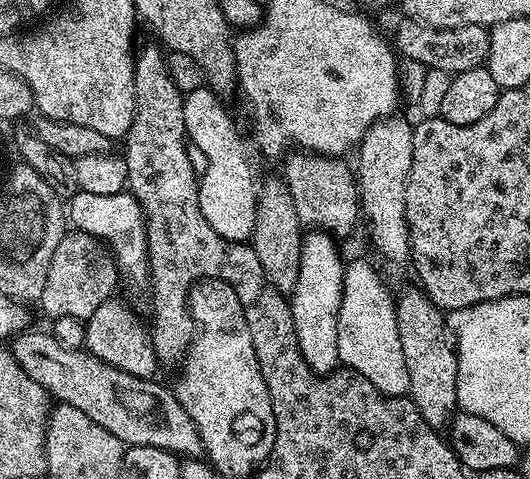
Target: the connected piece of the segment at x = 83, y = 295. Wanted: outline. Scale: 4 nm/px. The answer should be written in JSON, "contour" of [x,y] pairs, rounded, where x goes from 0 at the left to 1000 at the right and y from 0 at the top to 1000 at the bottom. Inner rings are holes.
{"contour":[[[134,478],[121,486],[100,528],[92,578],[85,578],[85,603],[77,603],[70,641],[96,670],[132,658],[160,670],[175,653],[183,653],[196,628],[219,614],[217,597],[226,597],[226,591],[217,534],[202,522],[196,507],[168,486]]]}

